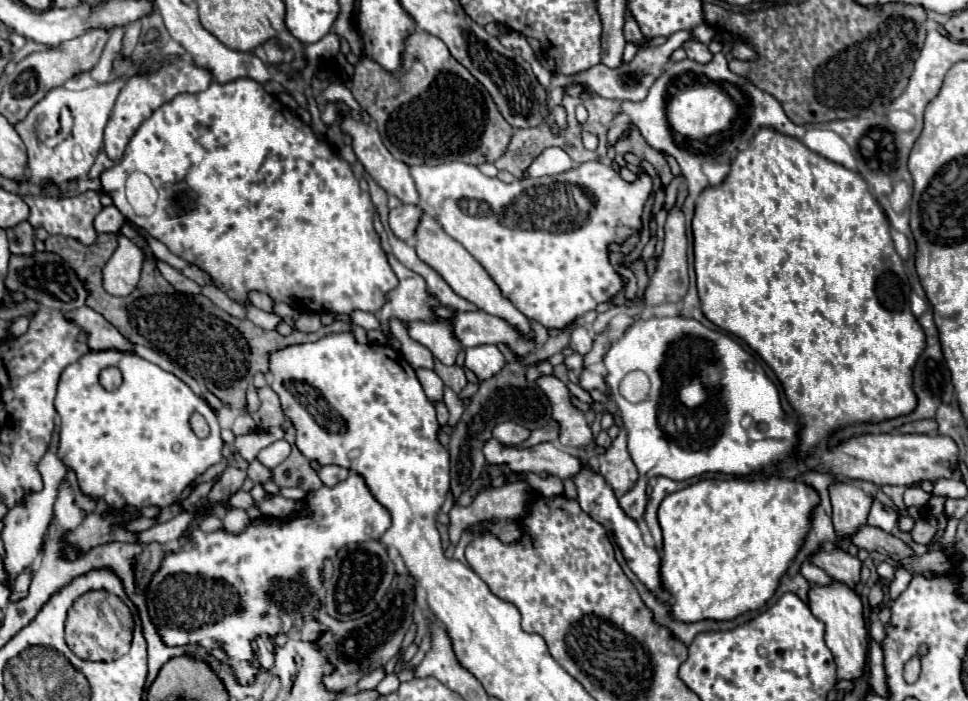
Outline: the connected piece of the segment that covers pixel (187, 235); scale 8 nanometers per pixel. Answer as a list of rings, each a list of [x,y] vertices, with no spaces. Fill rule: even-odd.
[[[238,78],[238,82],[226,82],[226,84],[212,82],[210,88],[204,92],[178,94],[170,102],[162,104],[132,136],[132,140],[128,142],[124,150],[124,156],[112,168],[100,174],[100,182],[102,182],[102,192],[106,192],[114,200],[114,206],[128,218],[128,222],[136,224],[138,228],[148,232],[152,238],[160,240],[172,254],[204,270],[214,280],[214,286],[226,292],[240,306],[248,302],[248,294],[252,290],[258,290],[258,292],[266,292],[274,302],[284,302],[298,312],[350,314],[354,310],[364,310],[364,312],[374,314],[386,304],[386,294],[394,290],[394,286],[398,286],[398,278],[394,270],[390,270],[390,264],[388,264],[388,254],[382,248],[382,236],[372,226],[374,204],[370,200],[370,194],[360,188],[356,176],[350,170],[350,164],[342,160],[338,152],[334,152],[326,140],[316,136],[312,128],[296,116],[296,112],[292,112],[272,94],[266,92],[264,96],[262,84],[258,84],[252,78]],[[132,172],[144,172],[152,180],[154,188],[158,190],[158,202],[156,202],[156,210],[152,216],[136,216],[132,206],[126,200],[124,184]]]

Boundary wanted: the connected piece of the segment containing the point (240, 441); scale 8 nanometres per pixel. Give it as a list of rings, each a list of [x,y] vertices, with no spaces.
[[[276,426],[276,428],[270,428],[268,432],[252,432],[250,436],[236,436],[234,448],[244,460],[252,462],[262,448],[270,446],[272,442],[276,442],[280,438],[284,438],[284,430],[280,426]]]

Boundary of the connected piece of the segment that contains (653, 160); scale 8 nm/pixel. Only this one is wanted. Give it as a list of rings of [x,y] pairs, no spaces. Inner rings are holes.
[[[632,124],[632,128],[630,128],[628,136],[622,136],[622,138],[618,138],[618,140],[616,140],[614,148],[616,148],[616,152],[620,152],[620,154],[632,152],[632,154],[636,154],[640,160],[650,162],[650,164],[654,166],[654,170],[660,174],[662,184],[664,184],[664,186],[668,186],[668,184],[670,184],[670,180],[672,180],[670,166],[666,164],[666,160],[662,158],[662,154],[660,154],[660,152],[652,150],[652,148],[646,144],[646,140],[642,138],[642,134],[638,134],[638,128],[636,128],[634,124]]]

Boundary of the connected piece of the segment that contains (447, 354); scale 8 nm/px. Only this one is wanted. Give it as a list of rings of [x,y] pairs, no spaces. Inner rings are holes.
[[[412,322],[408,334],[412,340],[426,346],[432,356],[446,366],[452,366],[456,362],[458,352],[462,350],[462,344],[458,342],[458,338],[454,338],[454,330],[450,330],[448,324]]]

